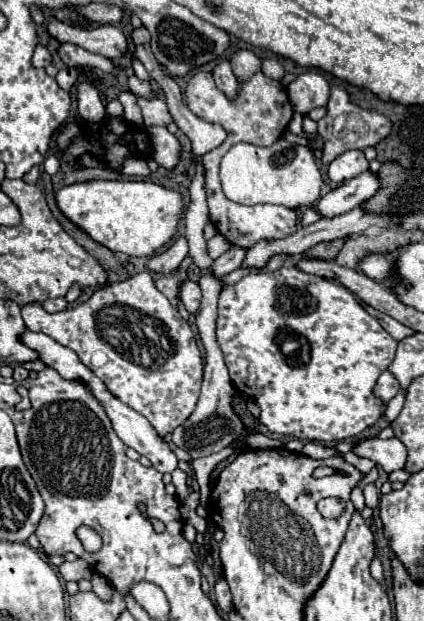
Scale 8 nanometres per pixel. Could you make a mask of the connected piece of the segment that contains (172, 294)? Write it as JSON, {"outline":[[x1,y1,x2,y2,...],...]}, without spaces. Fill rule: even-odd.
{"outline":[[188,255,184,261,182,261,182,265,180,265,180,269,178,269,178,275,166,275,166,277,160,277,158,281,156,281,156,287,172,301,172,305,176,305,178,303,178,291,180,291,180,283,182,281,186,281,186,269,190,267,190,263,192,263,192,257]]}

